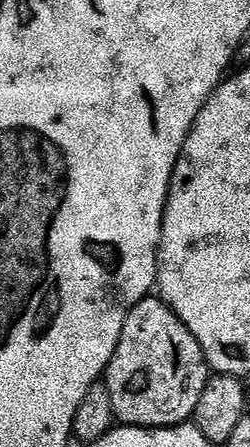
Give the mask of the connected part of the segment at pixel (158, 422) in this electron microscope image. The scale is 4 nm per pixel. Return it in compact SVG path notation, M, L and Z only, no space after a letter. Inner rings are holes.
M152 299L139 300L128 311L114 358L108 363L106 385L113 414L121 425L159 430L175 428L195 417L210 369L198 338L163 299Z

